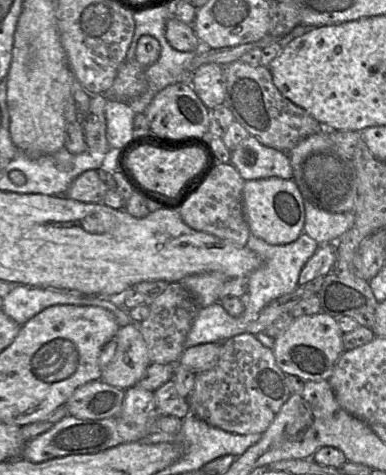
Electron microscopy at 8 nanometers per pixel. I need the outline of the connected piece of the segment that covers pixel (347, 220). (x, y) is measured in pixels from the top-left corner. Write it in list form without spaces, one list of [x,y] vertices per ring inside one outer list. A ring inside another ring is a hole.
[[[304,200],[305,223],[303,232],[319,244],[335,243],[355,222],[354,213],[331,213]]]

